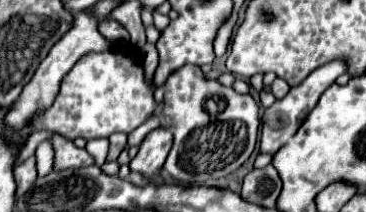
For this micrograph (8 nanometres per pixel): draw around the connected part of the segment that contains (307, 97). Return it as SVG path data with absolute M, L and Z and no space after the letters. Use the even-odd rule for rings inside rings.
M341 60L329 62L329 64L321 66L319 70L315 70L311 76L307 76L307 80L303 80L299 86L291 88L285 98L281 98L271 108L267 108L265 114L263 114L263 128L261 128L261 142L259 142L261 154L271 154L273 156L281 146L285 146L295 136L299 126L305 122L307 114L313 110L313 106L317 104L321 94L337 80L337 76L345 74L345 70L347 70L345 62L341 62Z

